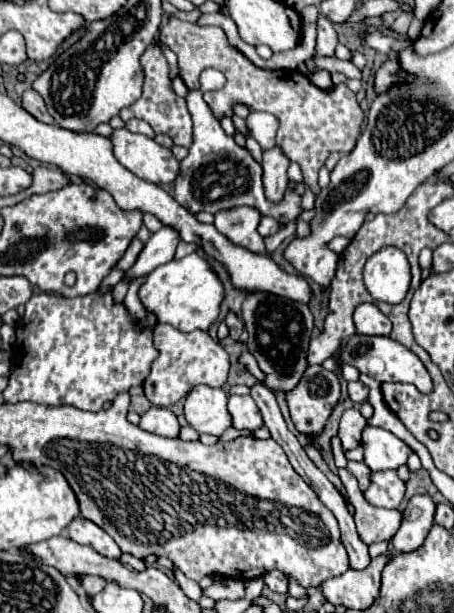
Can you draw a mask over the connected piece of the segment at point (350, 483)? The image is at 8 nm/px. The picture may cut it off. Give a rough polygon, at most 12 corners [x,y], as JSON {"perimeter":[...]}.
{"perimeter":[[338,468],[346,494],[356,508],[354,520],[366,544],[392,538],[402,512],[364,502],[358,480]]}

